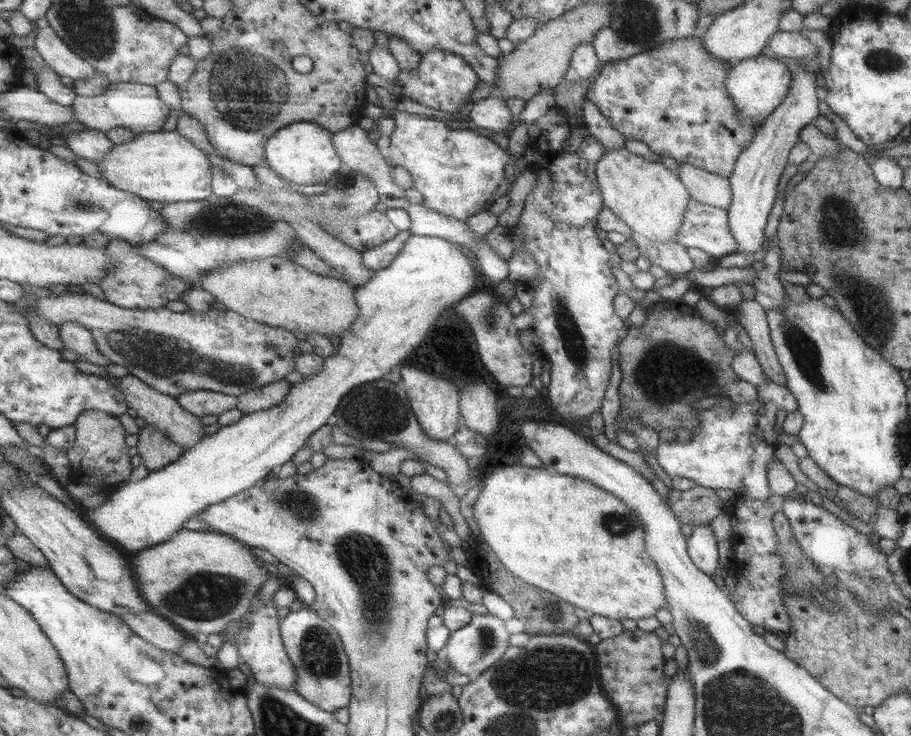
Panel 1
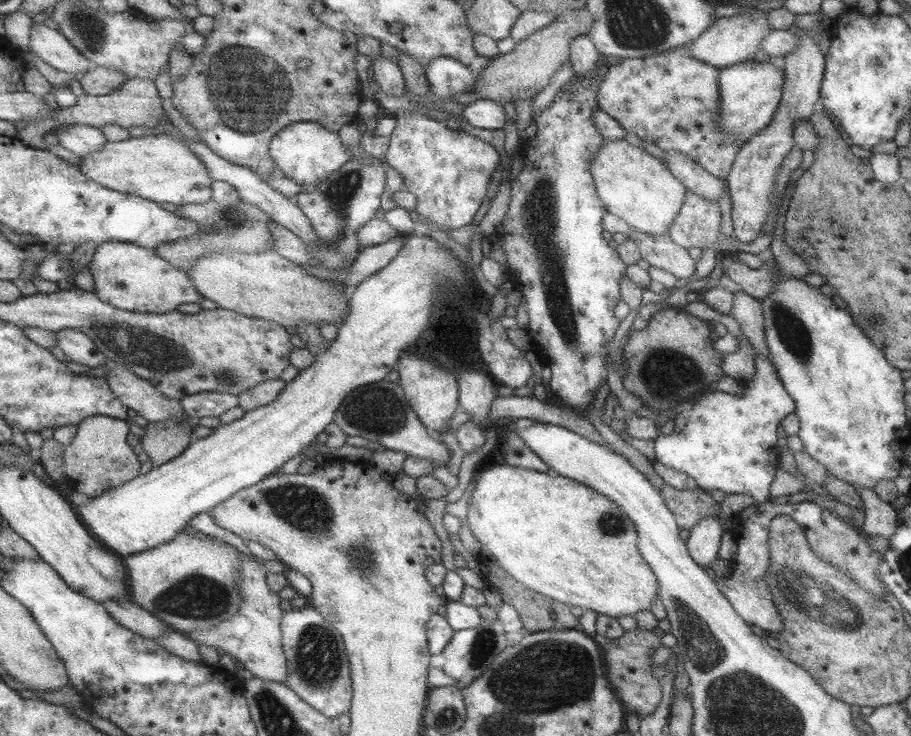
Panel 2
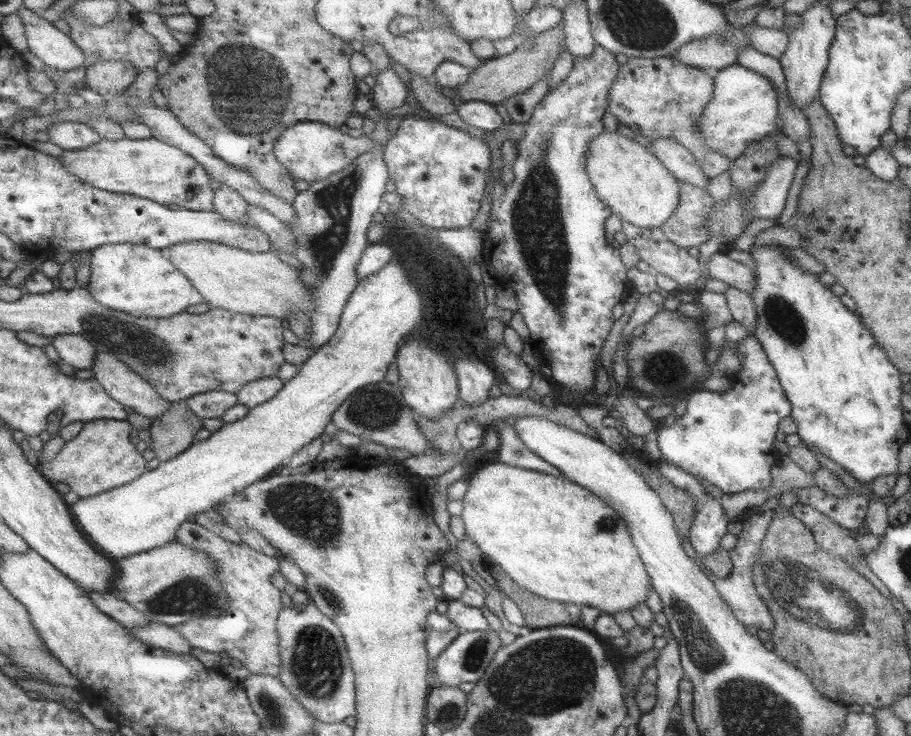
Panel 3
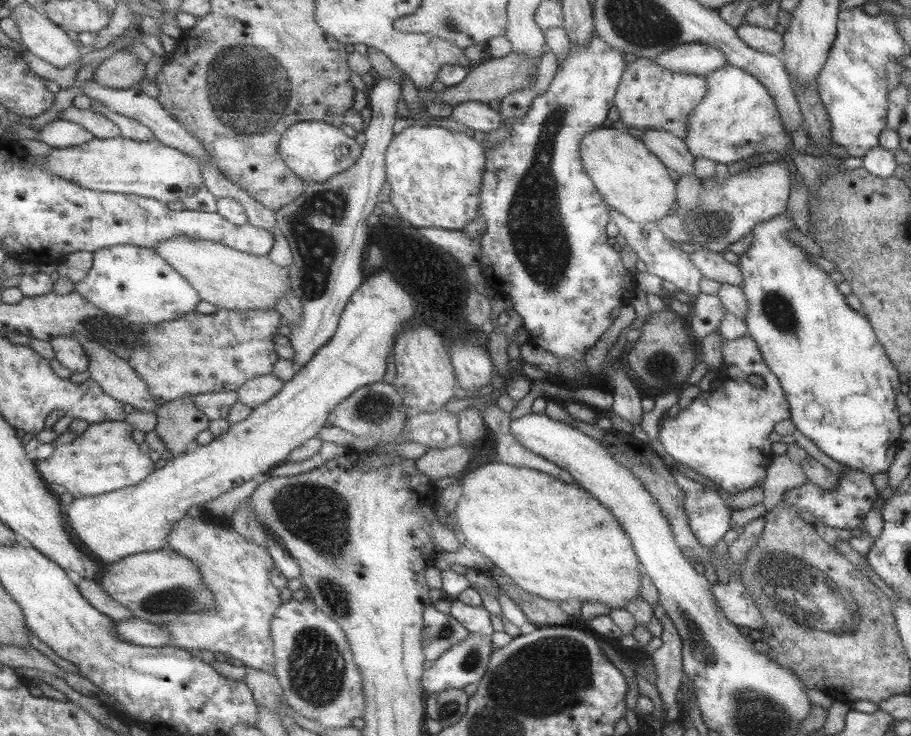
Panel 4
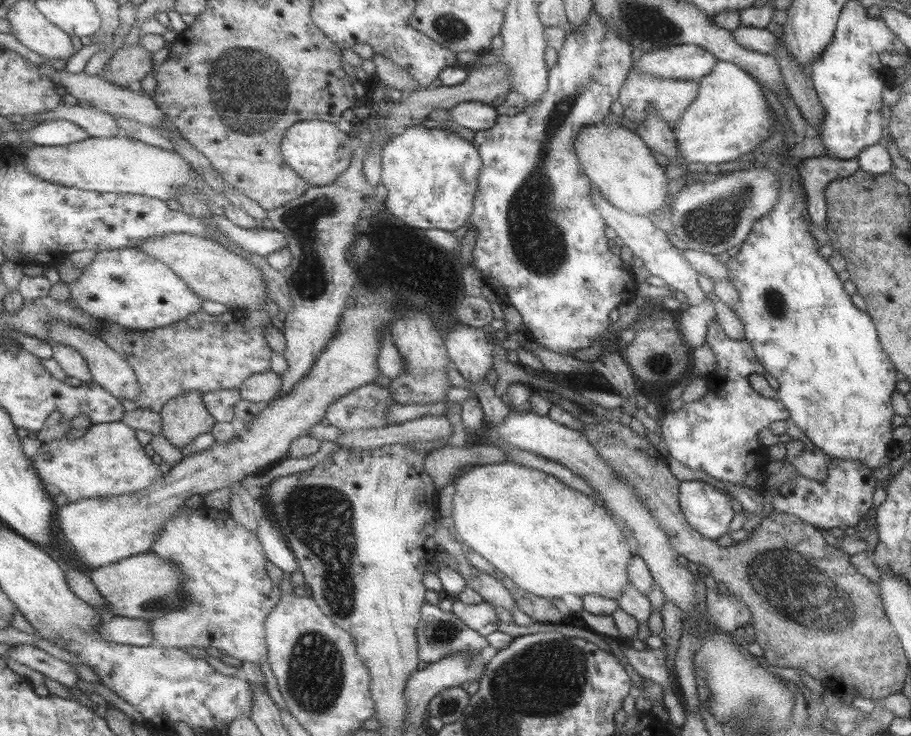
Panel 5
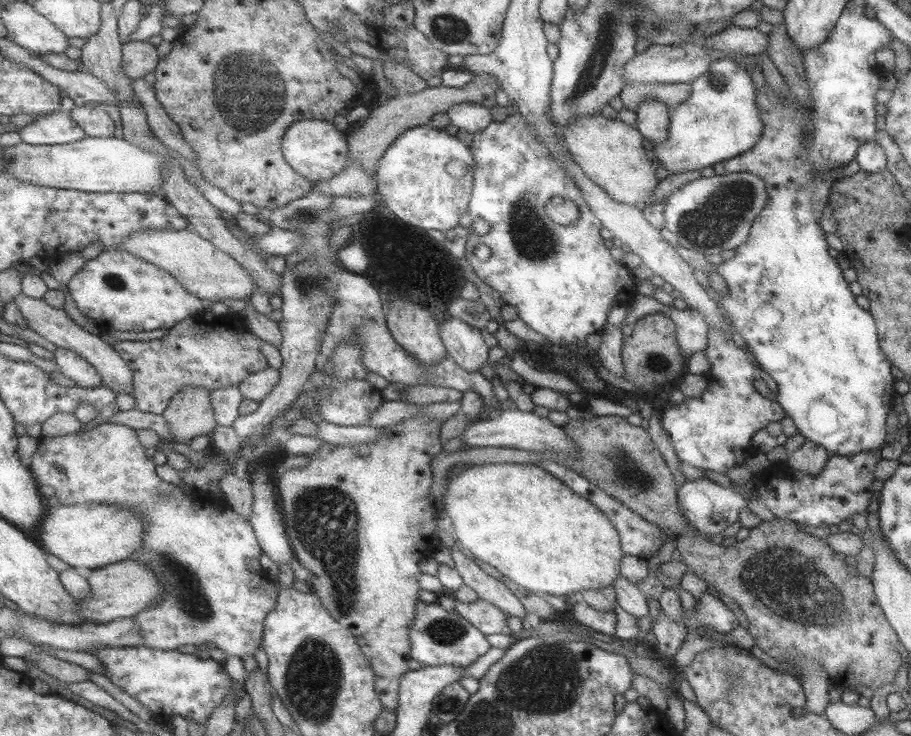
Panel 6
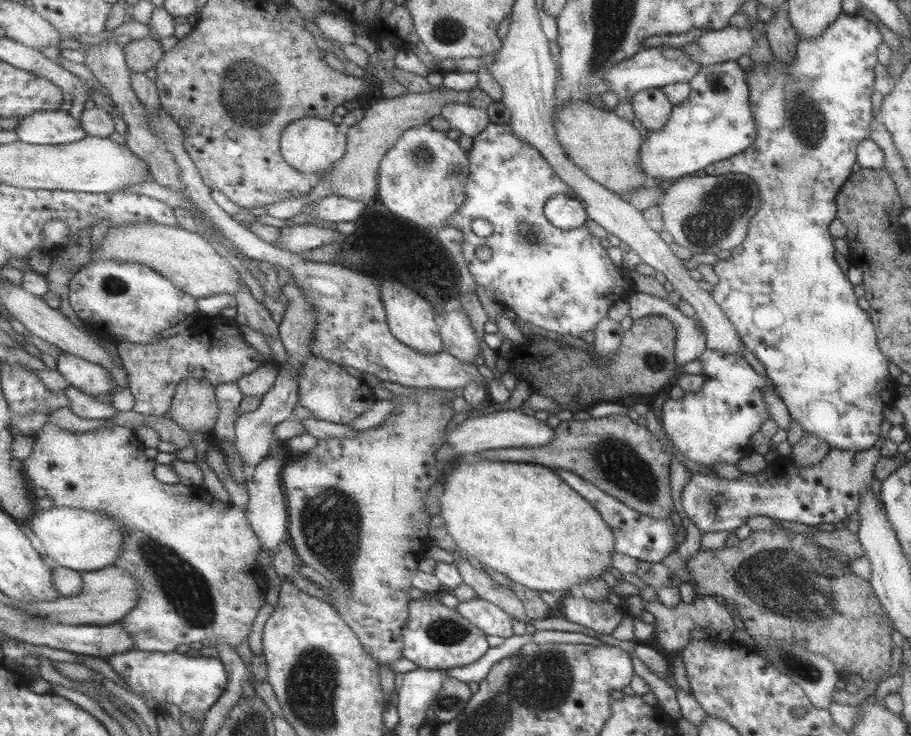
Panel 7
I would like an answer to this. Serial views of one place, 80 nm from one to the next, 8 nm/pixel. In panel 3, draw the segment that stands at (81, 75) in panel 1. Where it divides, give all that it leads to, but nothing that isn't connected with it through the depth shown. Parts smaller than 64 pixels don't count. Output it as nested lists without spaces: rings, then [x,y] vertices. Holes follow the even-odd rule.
[[[23,6],[18,13],[22,16],[30,52],[35,54],[45,65],[59,70],[75,70],[85,66],[85,52],[73,41],[71,36],[55,28],[41,14]]]

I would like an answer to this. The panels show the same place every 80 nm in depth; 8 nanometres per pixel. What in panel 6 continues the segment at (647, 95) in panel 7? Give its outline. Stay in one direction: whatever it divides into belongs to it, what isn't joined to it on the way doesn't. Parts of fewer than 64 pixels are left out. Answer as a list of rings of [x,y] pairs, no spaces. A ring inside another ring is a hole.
[[[643,101],[639,105],[634,127],[652,144],[659,144],[668,137],[670,114],[659,101]]]

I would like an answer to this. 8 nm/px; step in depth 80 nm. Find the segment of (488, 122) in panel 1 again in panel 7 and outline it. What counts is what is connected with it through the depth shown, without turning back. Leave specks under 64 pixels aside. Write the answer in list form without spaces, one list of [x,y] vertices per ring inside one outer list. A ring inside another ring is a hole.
[[[452,103],[445,105],[439,115],[447,119],[450,128],[458,130],[460,134],[465,134],[473,138],[479,134],[489,122],[486,110],[481,108],[473,108],[467,104]]]

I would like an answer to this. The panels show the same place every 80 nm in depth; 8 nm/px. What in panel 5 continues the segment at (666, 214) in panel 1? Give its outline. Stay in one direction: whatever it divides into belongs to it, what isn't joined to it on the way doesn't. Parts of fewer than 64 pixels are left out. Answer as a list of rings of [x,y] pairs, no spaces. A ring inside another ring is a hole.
[[[604,120],[582,126],[573,146],[581,170],[597,187],[600,195],[615,208],[633,216],[647,217],[668,206],[671,195],[667,193],[668,180],[664,168],[657,164],[649,152],[650,148],[645,146],[637,133]]]

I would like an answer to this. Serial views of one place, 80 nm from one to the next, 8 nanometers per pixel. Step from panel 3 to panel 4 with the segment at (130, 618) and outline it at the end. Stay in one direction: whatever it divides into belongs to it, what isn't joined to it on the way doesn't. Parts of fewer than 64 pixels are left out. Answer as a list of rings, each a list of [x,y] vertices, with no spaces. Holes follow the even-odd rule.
[[[82,580],[79,583],[79,592],[83,593],[83,596],[86,596],[87,600],[95,605],[95,608],[98,608],[116,622],[135,617],[135,613],[130,608],[115,600],[115,597],[111,596],[97,581]]]

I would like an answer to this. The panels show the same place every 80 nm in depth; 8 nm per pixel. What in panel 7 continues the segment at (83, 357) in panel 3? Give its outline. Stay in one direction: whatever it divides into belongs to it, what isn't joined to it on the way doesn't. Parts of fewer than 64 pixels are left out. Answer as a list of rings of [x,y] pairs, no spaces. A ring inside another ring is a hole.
[[[63,351],[57,360],[57,370],[70,385],[91,396],[119,390],[112,374],[103,366]]]

